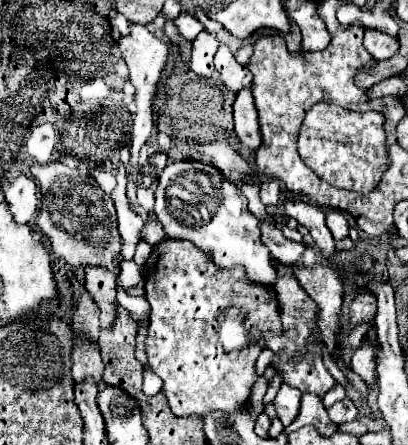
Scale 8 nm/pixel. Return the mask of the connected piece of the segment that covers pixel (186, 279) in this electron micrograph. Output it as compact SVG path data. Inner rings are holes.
M164 240L154 246L150 258L144 264L144 282L146 282L146 300L150 302L150 328L146 336L146 356L148 364L144 370L152 370L164 384L162 394L168 400L172 414L176 416L204 416L212 410L222 410L226 414L240 408L250 394L250 388L256 382L256 358L264 350L262 332L282 332L280 312L276 304L276 292L272 286L252 284L248 276L244 276L244 268L222 270L204 256L192 242L186 240ZM230 306L238 306L242 316L246 318L246 328L258 338L256 344L250 344L242 350L226 354L222 344L218 342L218 314Z

